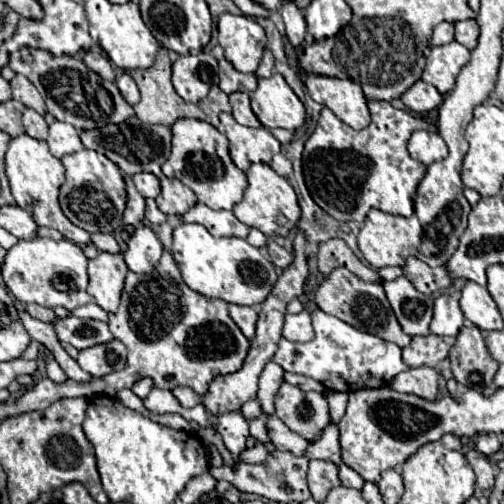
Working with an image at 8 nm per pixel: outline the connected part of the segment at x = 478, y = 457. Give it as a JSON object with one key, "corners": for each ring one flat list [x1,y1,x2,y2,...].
{"corners":[[469,450,465,454,465,458,467,458,467,462,471,464,471,468,473,468,475,476,477,476,477,488,491,490,493,484,495,484,495,470,491,468,487,456,477,452,477,450]]}

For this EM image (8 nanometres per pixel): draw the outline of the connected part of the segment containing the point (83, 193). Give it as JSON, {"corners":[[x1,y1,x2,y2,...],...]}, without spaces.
{"corners":[[79,150,61,158,65,166,65,182,61,186,59,204,63,214,79,228,87,232,105,232,111,234,119,230,123,212,125,212,125,181,124,175,117,165,104,154,95,150]]}

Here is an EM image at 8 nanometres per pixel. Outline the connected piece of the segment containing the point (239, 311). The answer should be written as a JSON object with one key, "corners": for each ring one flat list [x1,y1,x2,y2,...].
{"corners":[[229,304,229,316,235,320,235,324,241,328,245,338,255,336,255,324,257,324,257,312,251,306,237,306]]}

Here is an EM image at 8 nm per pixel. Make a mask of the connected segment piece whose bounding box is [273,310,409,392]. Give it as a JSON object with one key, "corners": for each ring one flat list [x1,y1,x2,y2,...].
{"corners":[[315,310,311,314,315,338,313,342,295,344,285,342,285,338,279,340,279,348,273,356,273,362,279,364,283,370,305,374,313,380,319,380,327,390,361,390,361,388,381,388,383,384,389,384,393,376,407,370,409,366,403,362,401,348,393,342,387,342,375,334,361,332,347,322,339,320,337,316,325,314,323,310]]}

